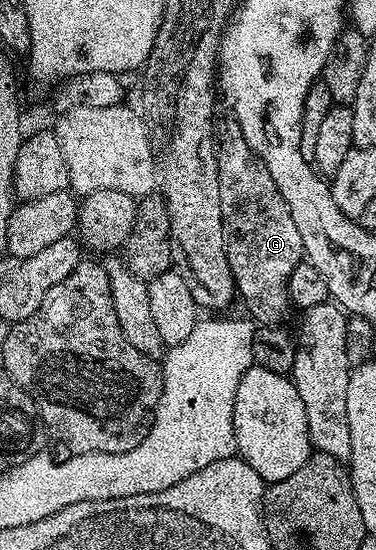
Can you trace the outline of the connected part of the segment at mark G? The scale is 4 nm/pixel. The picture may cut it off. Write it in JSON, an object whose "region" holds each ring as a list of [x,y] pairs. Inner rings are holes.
{"region":[[[239,136],[228,138],[218,146],[216,155],[220,181],[220,207],[224,225],[226,256],[236,281],[239,301],[249,310],[256,324],[276,324],[287,310],[290,272],[304,258],[302,235],[290,217],[290,207],[282,200],[278,184],[260,158]]]}

